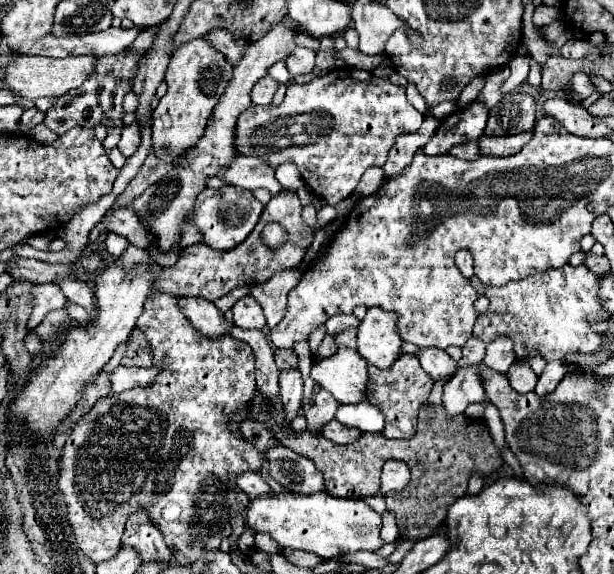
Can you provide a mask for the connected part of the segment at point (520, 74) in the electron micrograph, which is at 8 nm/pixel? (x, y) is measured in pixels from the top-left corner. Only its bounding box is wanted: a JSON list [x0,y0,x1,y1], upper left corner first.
[501,55,531,93]

